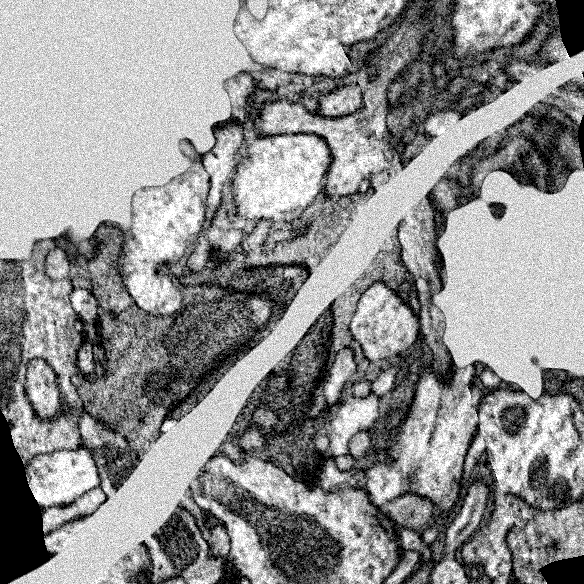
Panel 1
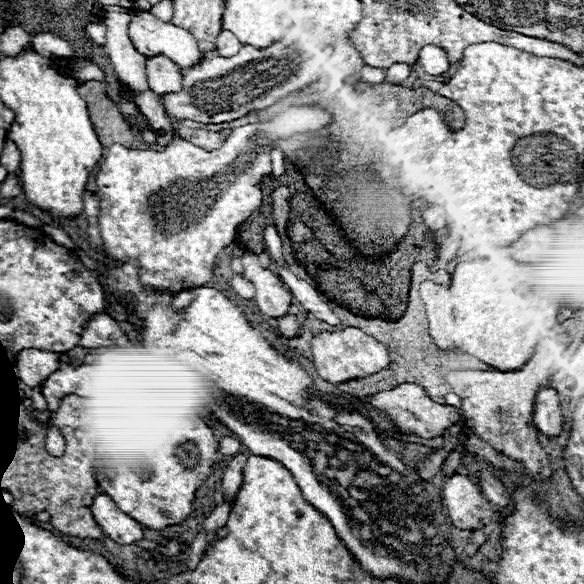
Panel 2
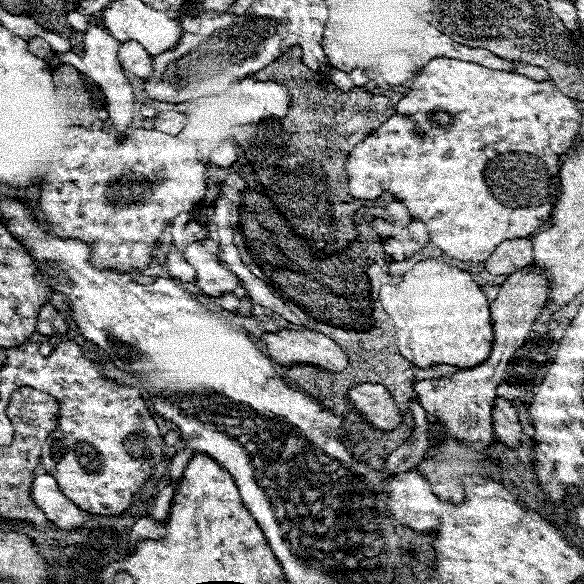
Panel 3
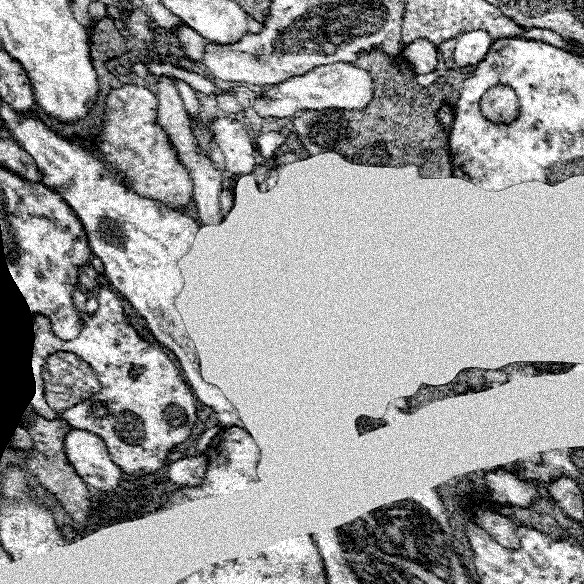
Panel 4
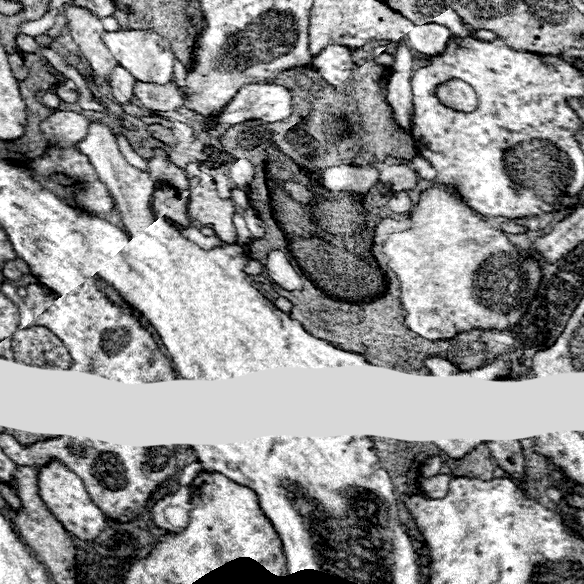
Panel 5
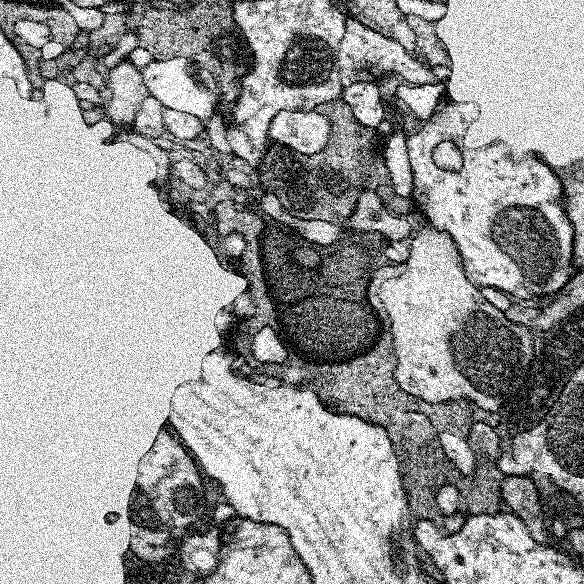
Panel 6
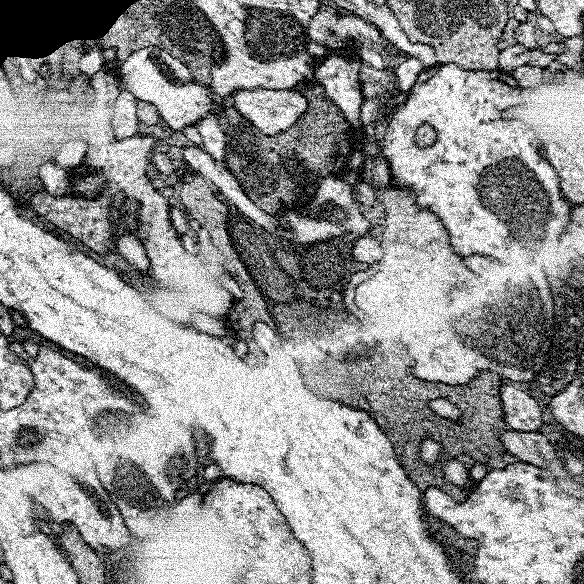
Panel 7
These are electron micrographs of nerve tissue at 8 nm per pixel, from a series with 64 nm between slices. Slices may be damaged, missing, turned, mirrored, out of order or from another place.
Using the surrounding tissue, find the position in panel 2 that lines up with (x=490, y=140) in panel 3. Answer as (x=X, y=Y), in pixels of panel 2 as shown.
(x=519, y=123)

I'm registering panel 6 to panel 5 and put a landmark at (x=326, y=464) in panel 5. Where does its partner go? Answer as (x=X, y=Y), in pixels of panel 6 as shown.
(x=352, y=488)

